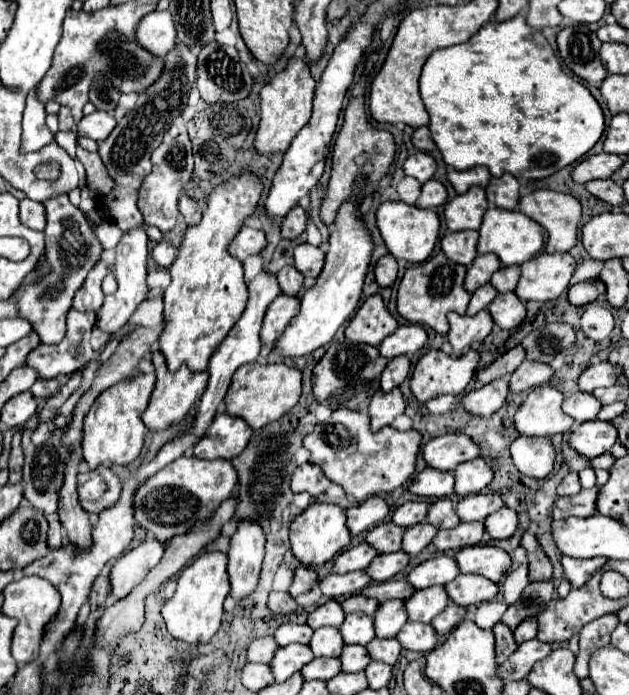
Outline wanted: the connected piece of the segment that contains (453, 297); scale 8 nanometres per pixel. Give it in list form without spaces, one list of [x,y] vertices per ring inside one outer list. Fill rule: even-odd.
[[[437,252],[429,260],[407,268],[407,272],[405,272],[405,276],[399,284],[399,290],[397,290],[397,310],[399,310],[399,314],[413,324],[429,326],[439,334],[447,334],[449,332],[447,312],[453,310],[457,314],[465,314],[469,298],[471,298],[471,294],[463,288],[465,272],[467,272],[465,266],[449,262],[443,252]]]

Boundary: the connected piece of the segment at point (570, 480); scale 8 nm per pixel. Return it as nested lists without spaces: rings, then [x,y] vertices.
[[[569,472],[565,478],[563,478],[563,482],[557,486],[557,494],[559,496],[571,496],[571,494],[577,494],[581,490],[581,486],[579,486],[579,476],[577,476],[577,472]]]

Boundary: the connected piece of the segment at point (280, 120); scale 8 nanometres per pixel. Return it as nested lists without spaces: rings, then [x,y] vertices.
[[[289,58],[287,66],[271,80],[267,82],[261,92],[261,122],[259,132],[255,138],[255,148],[261,154],[273,154],[273,152],[285,152],[289,148],[289,142],[297,136],[297,130],[305,126],[311,118],[311,98],[315,90],[315,80],[311,76],[311,70],[305,60],[301,58]]]

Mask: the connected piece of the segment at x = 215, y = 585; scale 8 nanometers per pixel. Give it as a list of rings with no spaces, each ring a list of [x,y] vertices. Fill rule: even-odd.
[[[203,552],[197,556],[177,578],[177,590],[173,598],[163,606],[161,614],[165,618],[167,630],[173,638],[183,642],[209,642],[219,626],[223,616],[223,600],[229,594],[229,578],[227,578],[227,554],[223,552]]]

